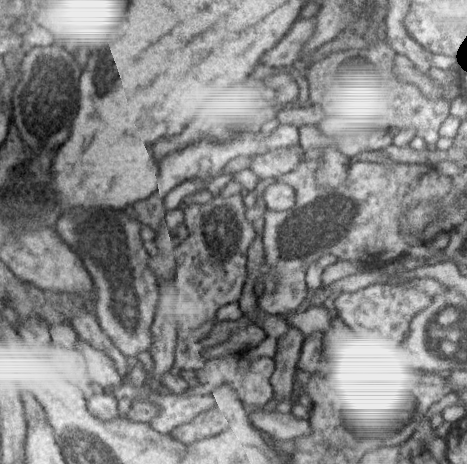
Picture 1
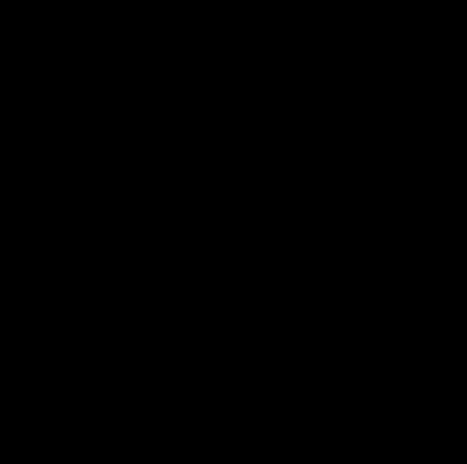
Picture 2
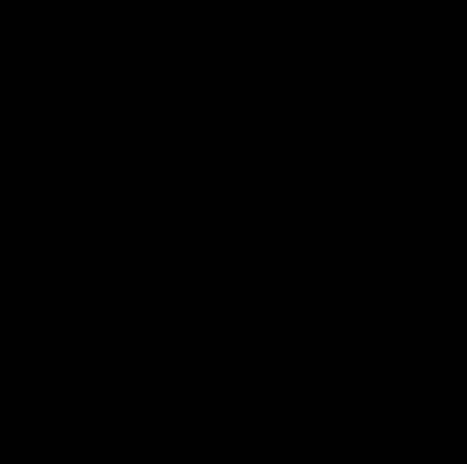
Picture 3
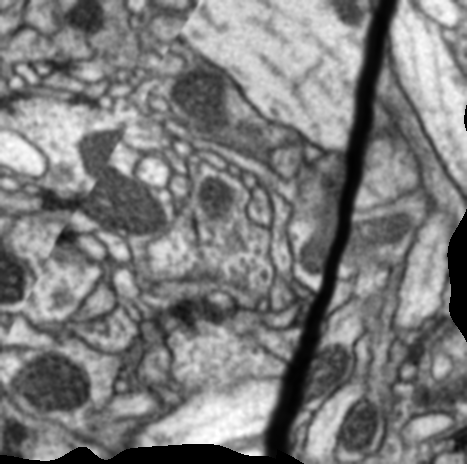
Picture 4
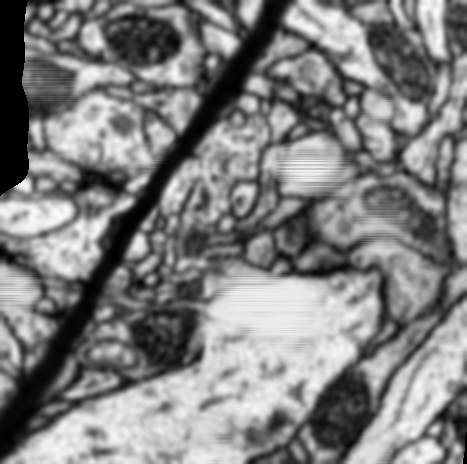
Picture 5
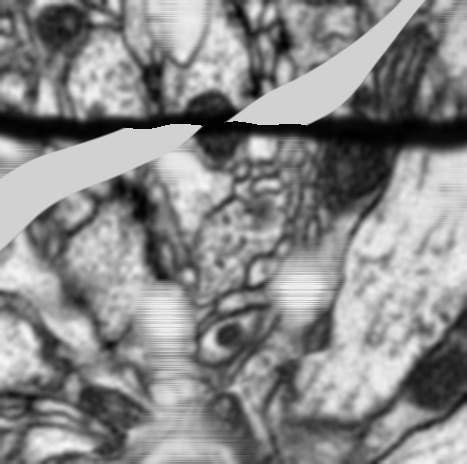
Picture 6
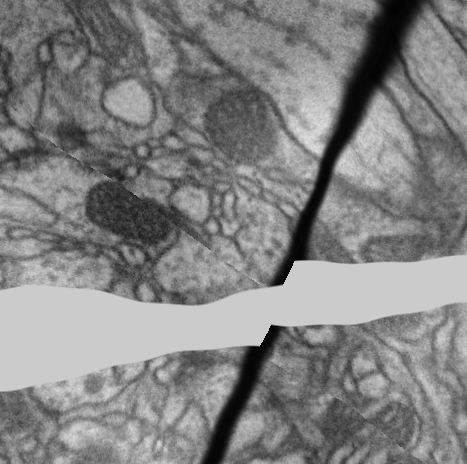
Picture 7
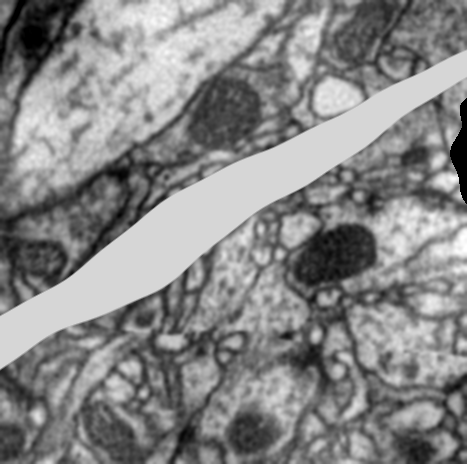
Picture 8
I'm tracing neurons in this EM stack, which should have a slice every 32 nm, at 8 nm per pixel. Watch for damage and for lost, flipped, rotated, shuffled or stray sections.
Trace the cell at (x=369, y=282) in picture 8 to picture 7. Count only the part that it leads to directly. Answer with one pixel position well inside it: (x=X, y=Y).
(x=98, y=204)

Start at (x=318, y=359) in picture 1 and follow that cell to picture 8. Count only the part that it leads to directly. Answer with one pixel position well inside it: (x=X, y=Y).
(x=411, y=395)

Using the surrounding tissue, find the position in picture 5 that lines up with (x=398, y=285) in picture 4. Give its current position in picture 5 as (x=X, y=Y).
(x=446, y=174)

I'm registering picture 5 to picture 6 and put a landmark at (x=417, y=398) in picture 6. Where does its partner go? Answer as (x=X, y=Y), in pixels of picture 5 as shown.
(x=358, y=385)

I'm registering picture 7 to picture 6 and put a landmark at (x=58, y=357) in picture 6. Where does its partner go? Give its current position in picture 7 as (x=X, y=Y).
(x=278, y=446)

